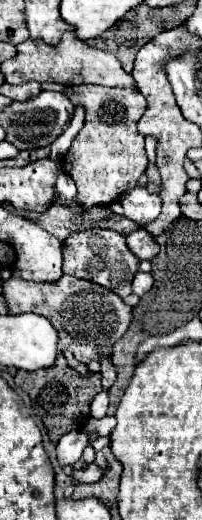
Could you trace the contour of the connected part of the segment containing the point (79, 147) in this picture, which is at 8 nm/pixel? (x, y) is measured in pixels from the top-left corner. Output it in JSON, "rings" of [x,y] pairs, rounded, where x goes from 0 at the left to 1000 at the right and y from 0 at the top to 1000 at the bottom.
{"rings":[[[337,165],[317,181],[366,204],[416,204],[426,235],[327,292],[317,331],[386,358],[386,385],[416,400],[525,396],[653,365],[683,342],[723,331],[733,304],[713,288],[713,262],[683,258],[673,235],[723,212],[723,192],[673,169],[525,169],[525,165]]]}

